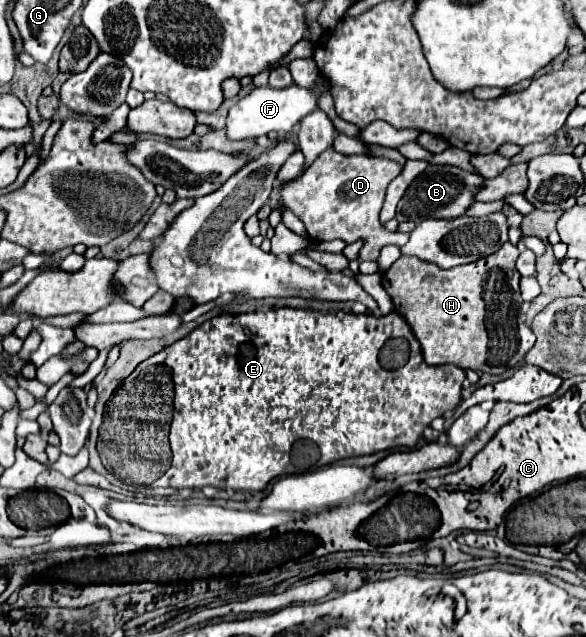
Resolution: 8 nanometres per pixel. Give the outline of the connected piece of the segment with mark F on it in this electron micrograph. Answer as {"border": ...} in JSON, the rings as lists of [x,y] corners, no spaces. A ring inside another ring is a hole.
{"border":[[[317,76],[315,84],[307,90],[303,86],[291,84],[289,88],[271,88],[271,86],[261,86],[251,90],[245,98],[241,98],[235,106],[231,106],[229,116],[227,116],[227,136],[231,140],[243,140],[243,138],[259,138],[269,132],[279,132],[287,134],[291,132],[303,116],[311,114],[311,110],[319,110],[319,98],[323,94],[329,94],[331,86],[327,78]]]}

